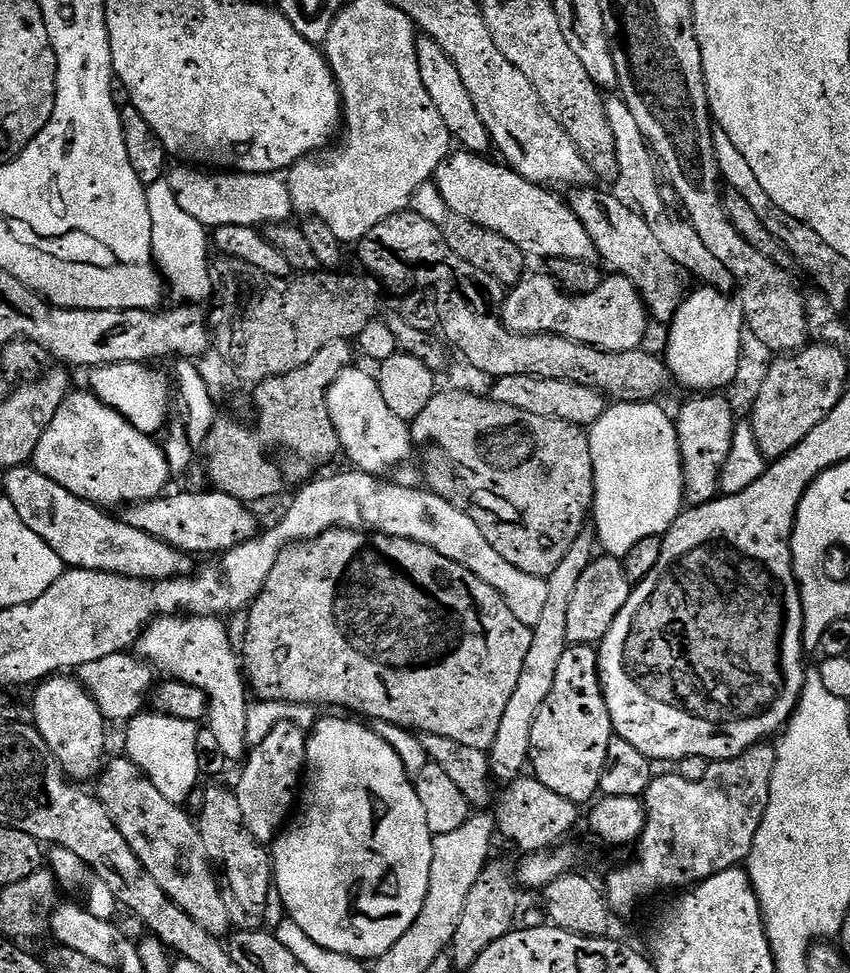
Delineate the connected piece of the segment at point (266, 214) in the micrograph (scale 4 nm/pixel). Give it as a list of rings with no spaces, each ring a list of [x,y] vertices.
[[[180,166],[170,176],[178,206],[198,218],[205,228],[215,230],[222,226],[246,226],[263,229],[269,224],[282,224],[293,219],[290,190],[276,174],[250,174],[231,170],[201,170],[196,166]]]

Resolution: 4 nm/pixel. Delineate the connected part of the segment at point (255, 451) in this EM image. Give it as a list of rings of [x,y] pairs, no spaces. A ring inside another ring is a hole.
[[[221,415],[208,435],[208,472],[219,491],[230,494],[245,502],[268,500],[286,488],[285,475],[279,468],[267,468],[264,456],[260,453],[260,436],[251,432],[244,424]]]

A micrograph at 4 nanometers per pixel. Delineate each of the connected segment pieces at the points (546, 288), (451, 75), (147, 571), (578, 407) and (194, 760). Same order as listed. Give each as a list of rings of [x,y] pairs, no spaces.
[[[619,274],[609,275],[594,290],[585,296],[574,296],[561,290],[551,276],[525,275],[523,280],[507,289],[508,297],[500,308],[500,318],[511,332],[518,336],[561,336],[576,340],[579,344],[588,344],[591,348],[601,348],[603,352],[634,352],[641,347],[644,335],[648,332],[650,317],[640,291],[632,280]]]
[[[421,35],[416,42],[418,50],[418,70],[422,73],[422,82],[426,85],[426,94],[430,94],[430,102],[442,114],[442,122],[446,122],[448,132],[453,141],[465,152],[477,154],[487,153],[493,147],[492,135],[486,130],[486,122],[478,118],[478,106],[474,106],[474,98],[470,98],[462,77],[458,75],[458,66],[450,62],[446,50],[434,42],[434,38]]]
[[[31,466],[12,468],[3,473],[3,495],[18,510],[18,518],[62,558],[68,568],[109,572],[131,580],[177,580],[193,571],[193,557],[178,550],[157,536],[134,530],[122,518],[114,517],[98,504],[70,494],[58,482],[50,482],[46,474]]]
[[[522,374],[501,376],[490,392],[490,398],[502,406],[514,406],[514,410],[526,410],[526,414],[538,414],[538,418],[554,418],[562,422],[577,424],[588,430],[602,418],[610,404],[604,393],[578,382],[559,380],[558,378],[534,378]]]
[[[141,714],[134,719],[127,721],[126,728],[128,733],[124,736],[124,744],[128,747],[126,752],[127,759],[133,760],[146,776],[150,778],[150,782],[154,782],[154,786],[158,786],[159,792],[165,798],[177,802],[184,802],[188,796],[188,776],[196,776],[200,771],[198,766],[198,724],[195,720],[183,720],[182,718],[170,718],[169,716],[161,716],[159,714]]]

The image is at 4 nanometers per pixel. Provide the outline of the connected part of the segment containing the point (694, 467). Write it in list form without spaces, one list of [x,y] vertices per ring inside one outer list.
[[[704,394],[690,399],[676,414],[674,423],[683,460],[685,501],[696,507],[719,495],[722,472],[731,452],[738,418],[725,395]]]

